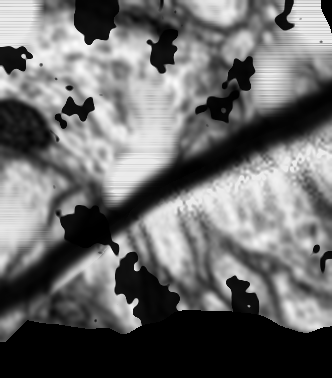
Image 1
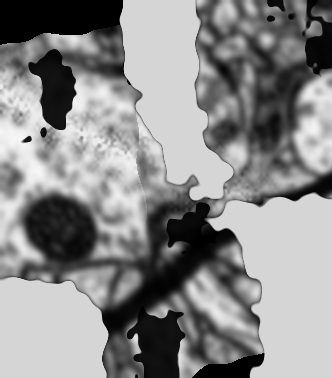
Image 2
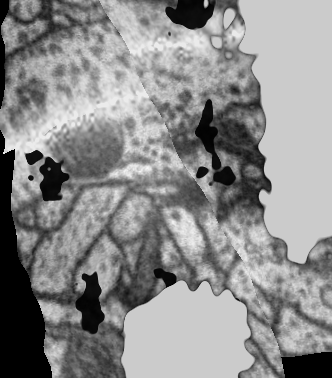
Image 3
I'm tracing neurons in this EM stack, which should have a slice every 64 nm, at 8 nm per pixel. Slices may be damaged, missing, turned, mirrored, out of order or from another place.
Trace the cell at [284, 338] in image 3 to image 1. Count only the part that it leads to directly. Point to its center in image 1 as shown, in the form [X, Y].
[303, 311]

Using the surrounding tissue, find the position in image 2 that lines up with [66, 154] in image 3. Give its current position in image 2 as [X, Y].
[44, 241]

